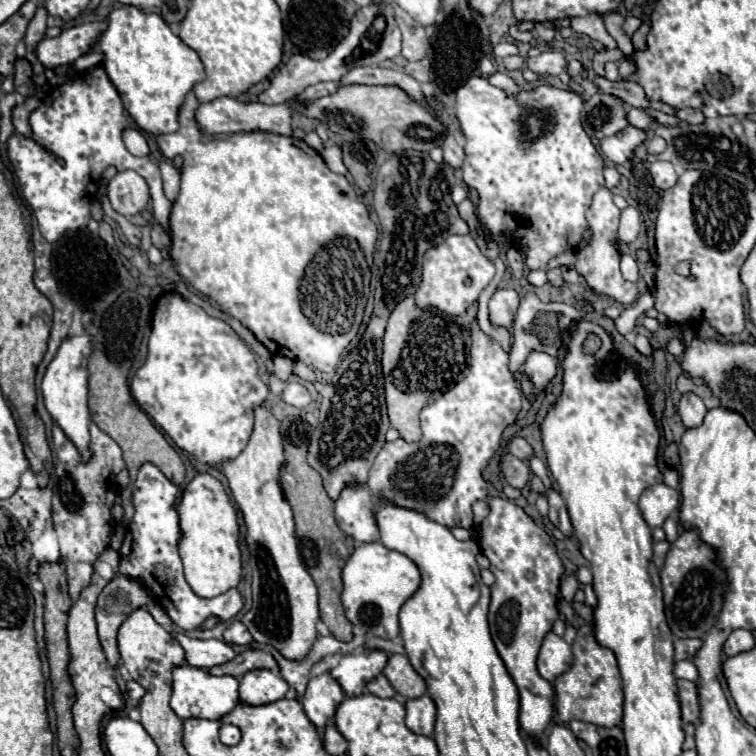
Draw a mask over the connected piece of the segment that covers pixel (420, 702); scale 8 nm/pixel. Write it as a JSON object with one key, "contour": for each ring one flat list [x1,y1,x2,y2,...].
{"contour":[[428,694,406,700,406,726,412,732,432,736,434,720,436,720,436,704]]}

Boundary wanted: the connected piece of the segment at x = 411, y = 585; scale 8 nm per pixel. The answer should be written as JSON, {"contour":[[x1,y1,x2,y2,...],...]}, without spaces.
{"contour":[[368,542,356,546,342,570,342,580,342,604,346,608,348,620,374,636,396,638,400,634,398,612,402,604,420,588,422,578,418,566,408,556,388,550,380,542]]}

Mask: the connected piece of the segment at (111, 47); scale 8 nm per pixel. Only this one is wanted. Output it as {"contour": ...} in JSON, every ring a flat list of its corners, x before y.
{"contour":[[134,6,110,10,108,28,98,44,104,52,104,70,136,126,154,136,176,132,180,128,178,110,186,94,206,76,198,54,172,34,158,14,144,14]]}

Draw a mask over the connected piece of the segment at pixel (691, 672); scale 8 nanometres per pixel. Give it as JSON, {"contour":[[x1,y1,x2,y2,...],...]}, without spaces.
{"contour":[[676,662,674,666,674,674,676,678,686,678,686,680,698,680,698,668,694,666,694,662]]}

